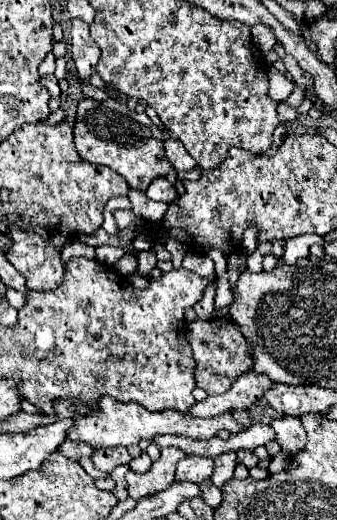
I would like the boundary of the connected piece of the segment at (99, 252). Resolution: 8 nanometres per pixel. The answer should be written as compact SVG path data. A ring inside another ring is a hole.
M100 245L96 249L96 259L108 265L114 265L122 255L126 255L126 251L122 251L120 247L112 247L112 245Z

